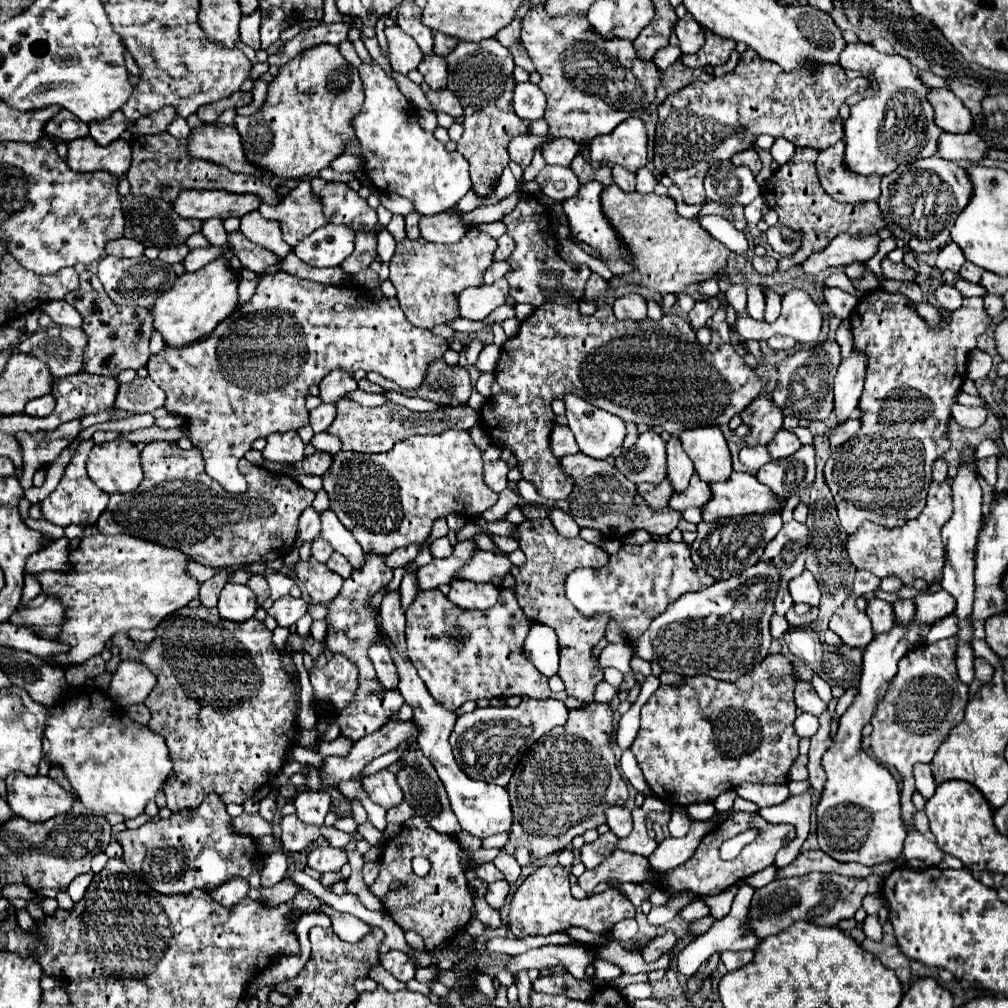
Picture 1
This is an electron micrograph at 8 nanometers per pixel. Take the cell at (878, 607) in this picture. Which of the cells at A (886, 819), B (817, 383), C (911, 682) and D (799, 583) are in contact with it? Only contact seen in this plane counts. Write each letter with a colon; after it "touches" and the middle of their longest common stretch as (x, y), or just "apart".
A: touches (887, 630)
B: apart
C: apart
D: apart

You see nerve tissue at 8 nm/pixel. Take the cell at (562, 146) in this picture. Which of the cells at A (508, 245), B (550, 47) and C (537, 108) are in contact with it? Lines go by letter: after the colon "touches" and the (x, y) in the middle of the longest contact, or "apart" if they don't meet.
A: apart
B: touches (569, 139)
C: apart

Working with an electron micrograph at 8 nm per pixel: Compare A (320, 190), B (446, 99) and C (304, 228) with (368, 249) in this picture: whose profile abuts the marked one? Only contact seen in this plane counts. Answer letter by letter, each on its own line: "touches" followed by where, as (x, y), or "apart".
A: touches (365, 231)
B: apart
C: apart

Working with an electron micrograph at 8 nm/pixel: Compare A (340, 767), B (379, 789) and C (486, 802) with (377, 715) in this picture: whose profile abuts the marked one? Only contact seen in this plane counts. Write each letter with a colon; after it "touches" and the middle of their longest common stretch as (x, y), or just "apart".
A: touches (372, 731)
B: apart
C: touches (400, 695)

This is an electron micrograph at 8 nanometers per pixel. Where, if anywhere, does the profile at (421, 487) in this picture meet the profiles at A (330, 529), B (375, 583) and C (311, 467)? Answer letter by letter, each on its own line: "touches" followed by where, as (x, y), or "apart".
A: touches (347, 529)
B: touches (374, 553)
C: touches (329, 466)

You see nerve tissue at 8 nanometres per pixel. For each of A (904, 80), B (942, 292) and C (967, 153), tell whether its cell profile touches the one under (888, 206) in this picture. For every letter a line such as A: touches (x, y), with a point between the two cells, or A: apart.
A: touches (907, 164)
B: apart
C: touches (943, 158)

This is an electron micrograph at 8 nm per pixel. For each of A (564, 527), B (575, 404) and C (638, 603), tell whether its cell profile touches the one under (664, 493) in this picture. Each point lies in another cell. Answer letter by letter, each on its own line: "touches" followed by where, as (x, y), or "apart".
A: apart
B: apart
C: apart

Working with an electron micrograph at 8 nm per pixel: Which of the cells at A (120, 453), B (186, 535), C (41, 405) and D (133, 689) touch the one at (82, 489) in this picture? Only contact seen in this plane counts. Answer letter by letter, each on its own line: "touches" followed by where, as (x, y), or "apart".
A: touches (89, 476)
B: touches (103, 510)
C: apart
D: apart

